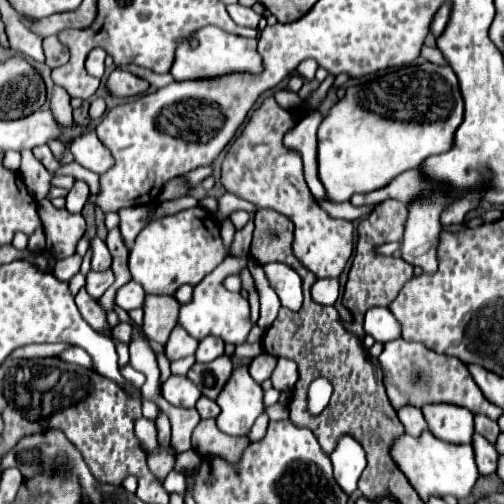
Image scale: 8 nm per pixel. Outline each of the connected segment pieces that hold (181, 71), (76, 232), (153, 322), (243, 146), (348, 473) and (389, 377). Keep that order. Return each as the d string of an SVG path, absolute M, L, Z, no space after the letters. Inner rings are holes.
M203 27L201 33L197 35L199 45L191 47L183 43L179 51L175 53L175 63L171 67L171 75L175 81L185 81L185 79L201 79L201 77L217 77L217 75L227 75L231 71L251 71L259 73L261 69L261 57L257 53L257 41L255 39L245 39L239 35L231 35L219 27Z
M49 199L39 201L37 213L47 235L47 251L55 259L65 259L75 253L75 245L85 233L85 219L81 213L69 213L67 209L55 209Z
M147 295L145 297L145 325L143 325L145 335L157 343L165 343L169 339L171 329L177 325L179 307L181 305L175 297Z
M273 97L263 99L263 103L253 111L249 121L243 125L241 135L231 141L229 151L221 163L221 185L225 191L257 205L269 207L287 215L293 225L293 255L311 273L321 277L339 277L345 263L353 253L353 223L345 219L329 217L311 195L305 179L301 155L283 145L283 135L291 131L303 117L303 111L281 109Z
M345 435L337 439L337 445L329 457L333 463L333 477L337 485L349 495L357 489L357 481L365 469L363 447L351 435Z
M395 339L391 343L385 343L385 349L379 355L379 361L383 367L385 389L395 409L403 405L421 407L425 403L453 403L453 405L467 407L471 413L483 413L493 421L497 421L499 415L503 413L503 409L499 409L497 405L493 405L491 401L483 397L481 389L469 375L467 365L459 361L457 357L439 355L423 345Z

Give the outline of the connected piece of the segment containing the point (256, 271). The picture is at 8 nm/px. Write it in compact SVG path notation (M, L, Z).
M249 257L249 271L251 271L251 275L257 283L257 291L259 291L259 299L261 299L261 313L259 313L259 319L257 319L257 327L261 327L265 331L275 321L281 303L279 303L279 297L275 295L275 291L269 287L261 265L257 265L251 257Z

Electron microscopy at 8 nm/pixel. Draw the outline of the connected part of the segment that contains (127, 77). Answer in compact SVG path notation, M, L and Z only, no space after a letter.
M123 69L111 71L105 87L113 97L135 97L135 95L141 95L149 89L145 79L129 73L129 71L123 71Z

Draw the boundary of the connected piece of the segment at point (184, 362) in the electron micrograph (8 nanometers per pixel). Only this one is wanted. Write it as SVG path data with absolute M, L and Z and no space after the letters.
M193 355L191 357L185 357L185 359L179 359L179 361L171 361L171 373L173 375L185 375L191 369L193 363L195 363L195 357Z

